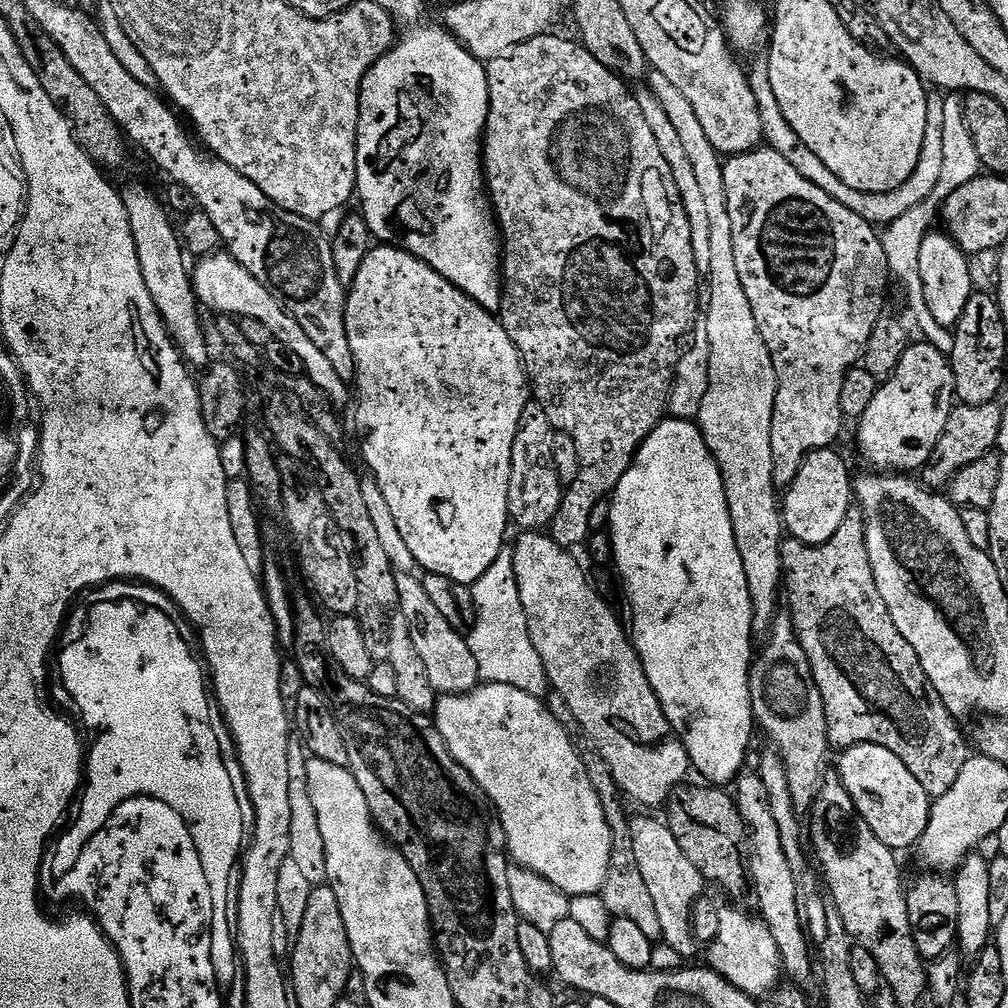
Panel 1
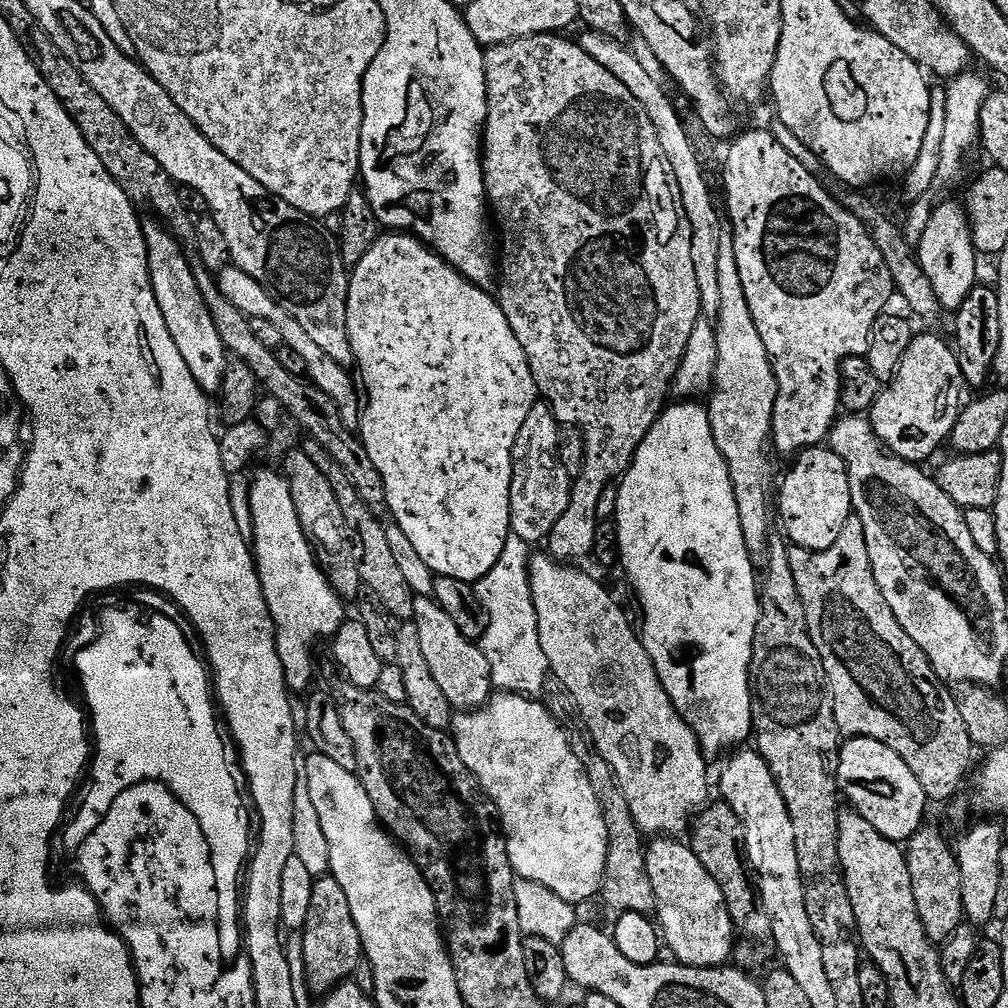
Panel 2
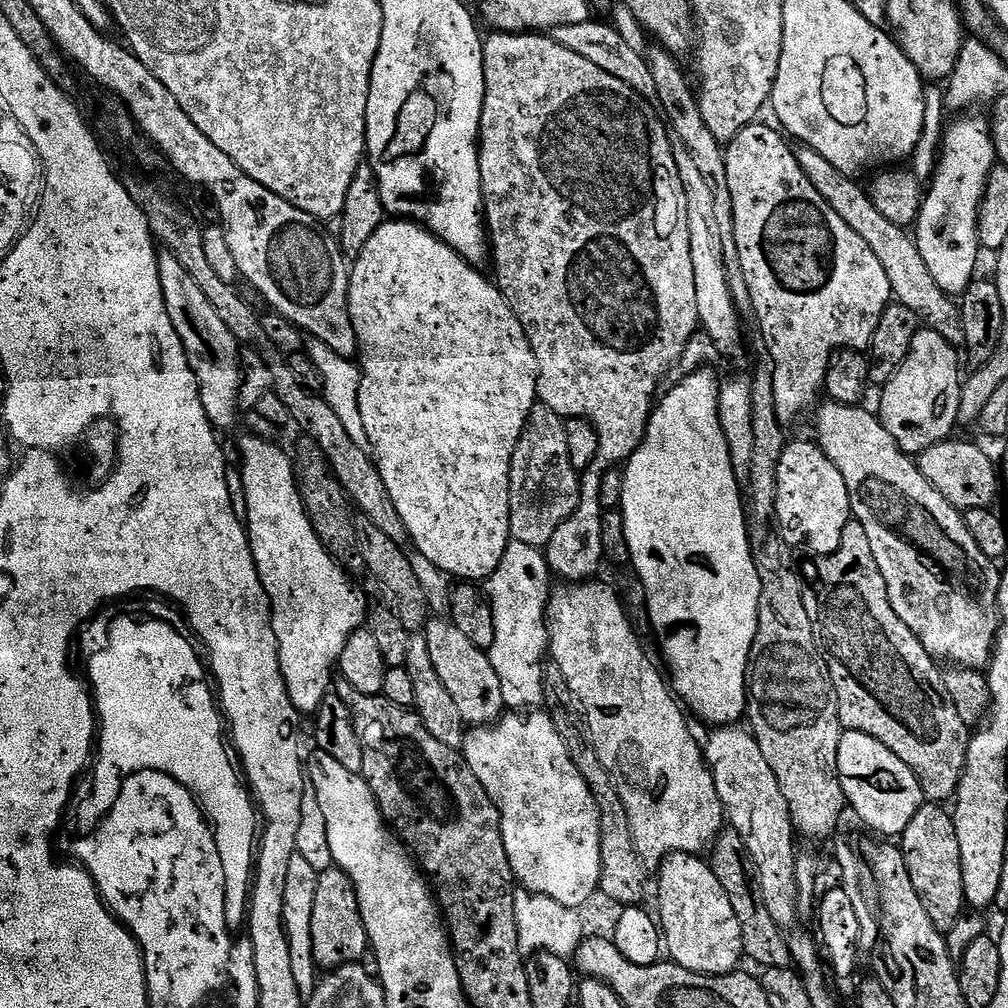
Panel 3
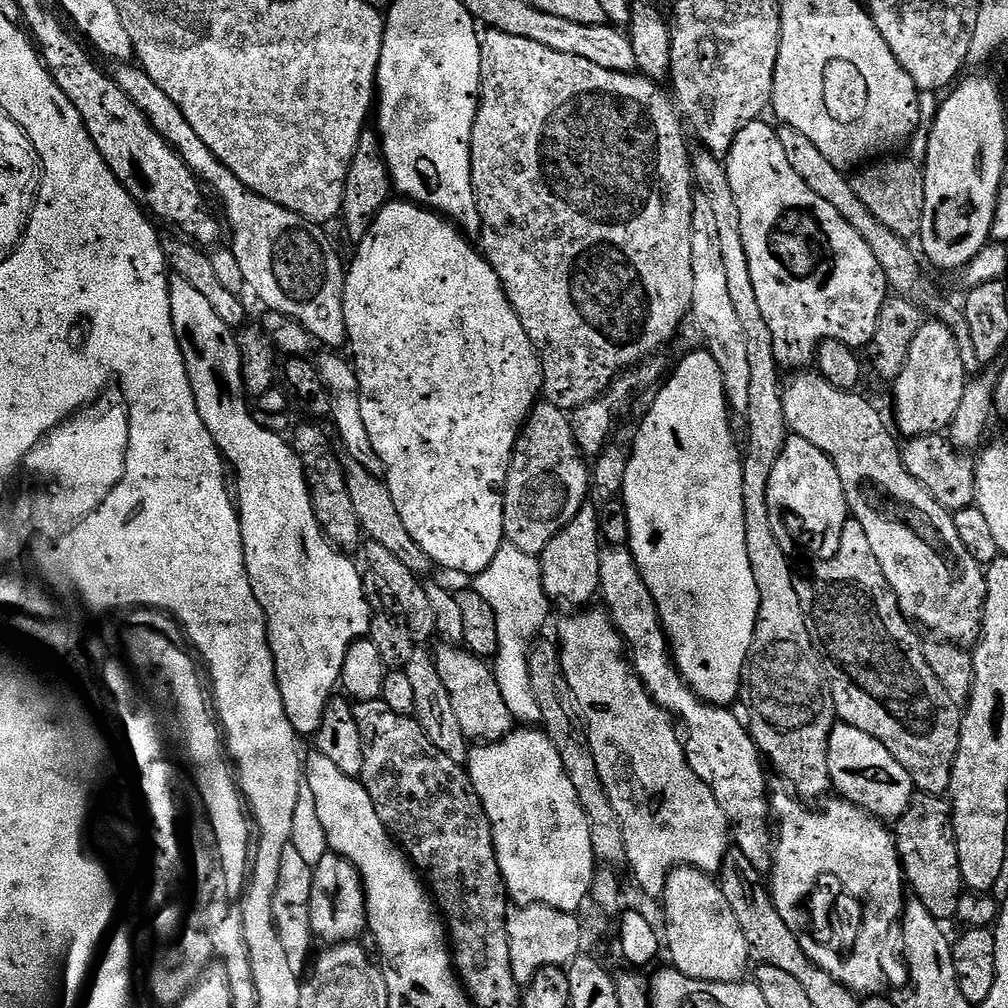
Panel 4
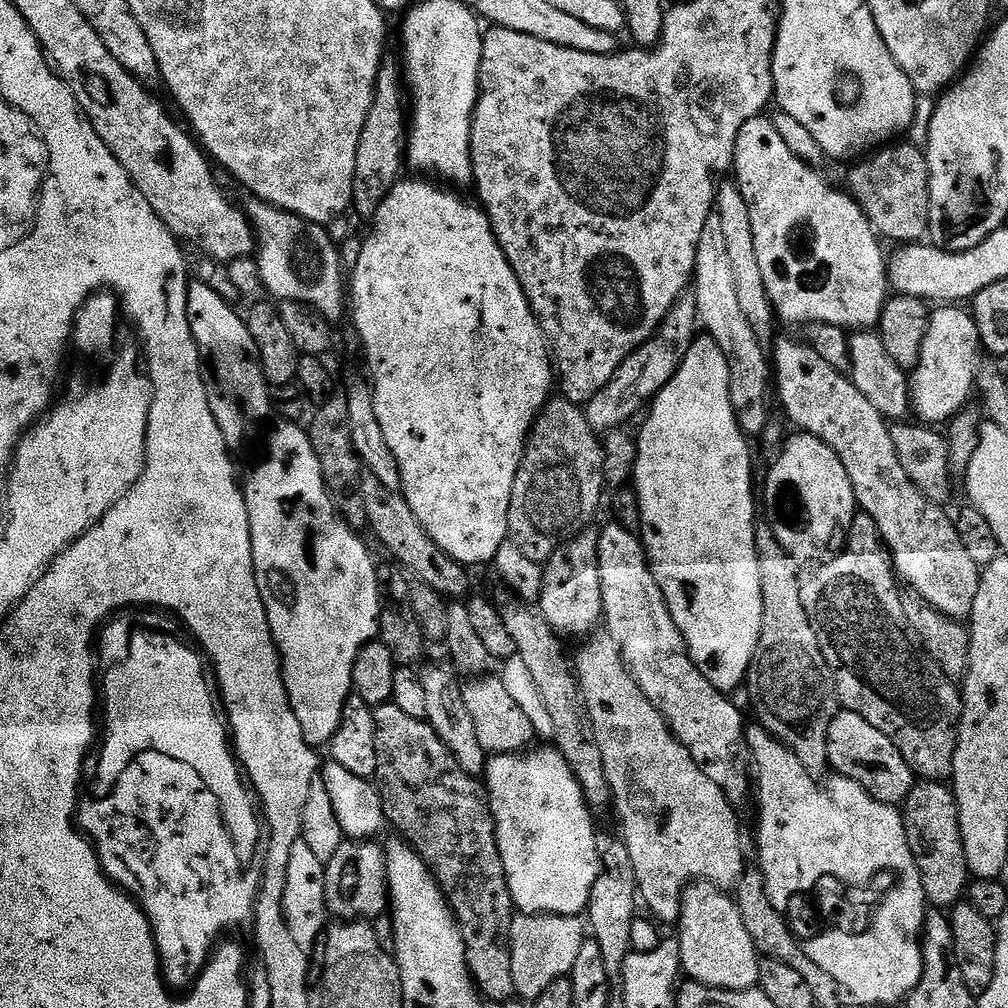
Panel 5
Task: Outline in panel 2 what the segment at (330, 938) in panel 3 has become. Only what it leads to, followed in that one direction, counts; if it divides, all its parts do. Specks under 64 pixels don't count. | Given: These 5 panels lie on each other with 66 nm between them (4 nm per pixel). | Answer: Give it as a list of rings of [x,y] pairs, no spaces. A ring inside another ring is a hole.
[[[331,874],[319,877],[310,897],[310,910],[302,931],[302,953],[305,959],[306,982],[313,997],[323,998],[333,988],[355,977],[356,968],[365,959],[362,938],[358,926],[354,926],[354,914],[350,914],[350,902]]]

